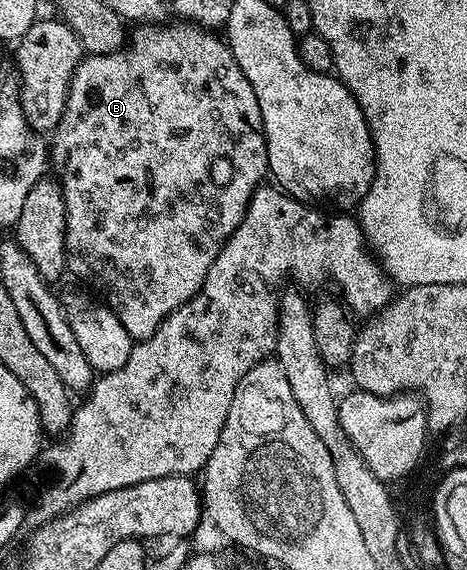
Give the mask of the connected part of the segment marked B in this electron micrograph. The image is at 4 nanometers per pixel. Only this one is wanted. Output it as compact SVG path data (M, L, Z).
M186 20L174 23L175 26L139 25L135 29L138 31L129 35L125 48L113 50L110 54L87 53L74 69L68 88L68 100L64 104L64 116L58 127L52 131L51 138L54 139L49 139L48 142L49 165L62 169L60 185L66 209L67 271L86 282L95 282L106 293L105 305L116 312L120 324L128 328L131 338L135 340L153 336L156 328L160 328L160 324L169 314L192 300L192 296L196 296L196 292L202 289L208 276L208 268L212 268L216 256L220 256L224 244L232 236L232 232L236 232L240 220L244 220L250 198L263 185L268 174L268 148L260 104L256 104L256 92L252 92L252 84L248 84L244 72L240 72L240 64L236 64L230 45L226 43L225 37L219 36L213 29L206 29Z

